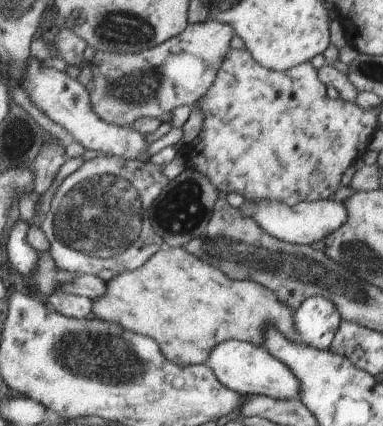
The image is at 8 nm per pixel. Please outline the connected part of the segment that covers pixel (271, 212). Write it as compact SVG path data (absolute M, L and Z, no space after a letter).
M327 200L301 201L293 206L284 205L282 202L248 202L240 206L243 216L254 218L257 224L272 237L291 244L309 246L314 241L324 240L332 232L342 227L347 220L346 206L342 201Z

